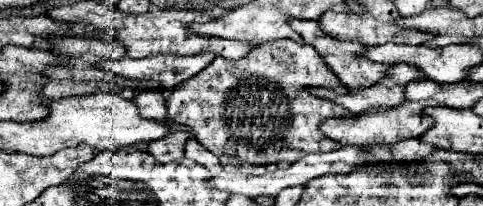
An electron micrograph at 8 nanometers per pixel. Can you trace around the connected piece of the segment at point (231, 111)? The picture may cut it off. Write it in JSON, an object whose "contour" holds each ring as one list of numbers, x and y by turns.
{"contour":[[271,40,271,42,259,42,259,44,255,44,243,58,239,58,239,60,235,60,235,62,233,62,233,60,227,60,227,58,223,58,223,56,217,56,217,58,213,60,213,64,209,64,205,70,201,70,197,76,193,76,193,80,187,80,187,82,179,84,177,88,173,88,173,90,169,92,169,96,167,96,165,108,167,108,167,118,169,118,171,122,191,126,191,130,193,130,195,138,199,140,199,144,203,144,203,146,205,146,209,152,213,152,215,156,237,156,237,158,241,158,243,162,249,162,249,164,295,162,297,158,303,158,303,156,309,154,309,152,329,152,329,150,339,148,341,144,329,140,327,136,323,136,323,134,319,132,319,122,321,122,323,118,327,118,327,116,349,116,349,114,351,114,351,112,347,112,347,110,345,110,343,106,339,106,339,104,333,104,333,102,329,102,329,100,321,100,321,98,317,98,317,96,311,96,311,94,305,90,305,86,325,86,325,88,337,90,337,88,341,88,341,82,337,80,337,76,335,76,333,72,329,72,329,68,325,66,325,62,321,60,321,56,315,52,313,46,309,46,309,44,297,44,297,42,293,42,293,40]]}

